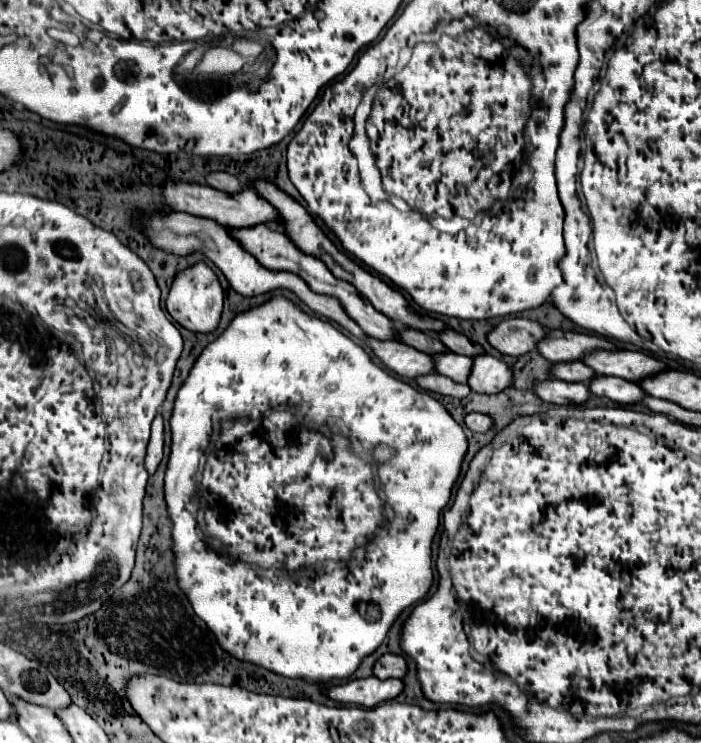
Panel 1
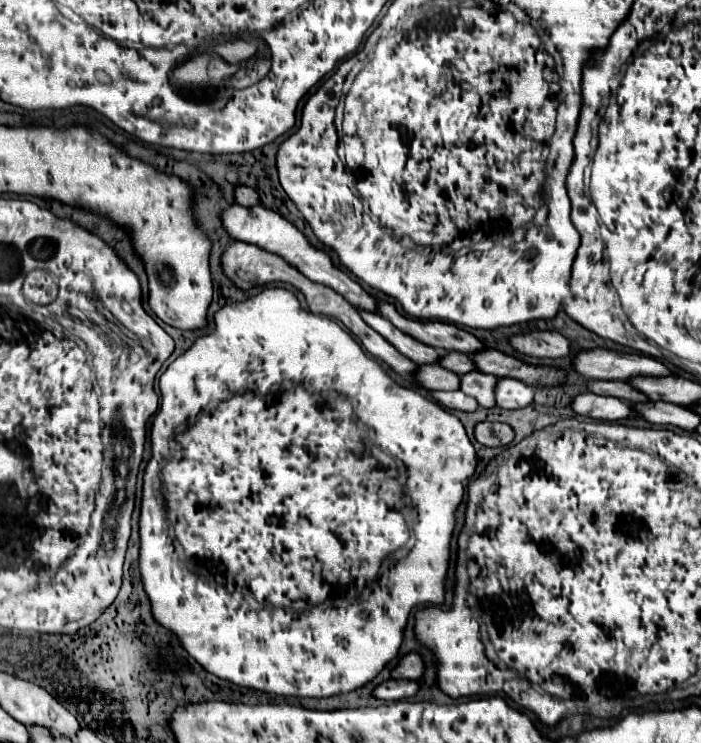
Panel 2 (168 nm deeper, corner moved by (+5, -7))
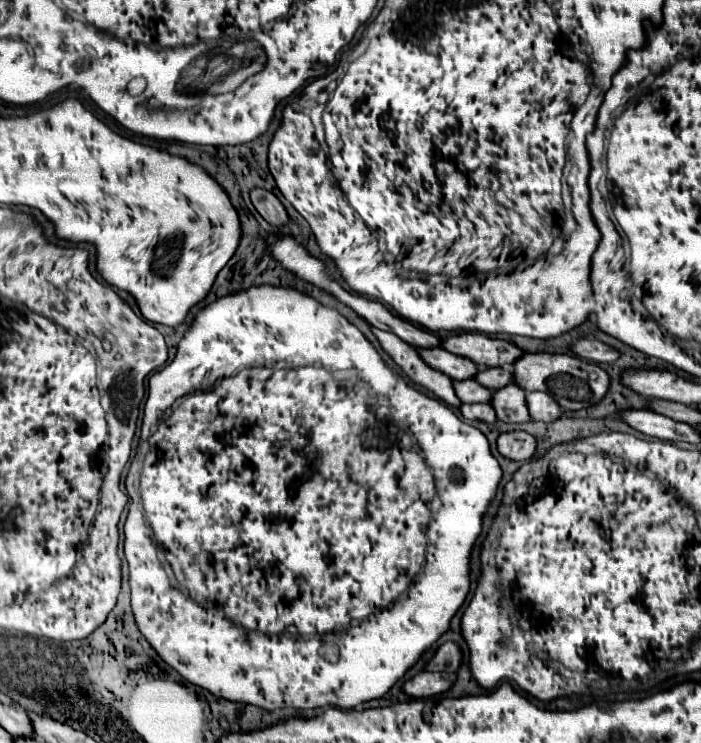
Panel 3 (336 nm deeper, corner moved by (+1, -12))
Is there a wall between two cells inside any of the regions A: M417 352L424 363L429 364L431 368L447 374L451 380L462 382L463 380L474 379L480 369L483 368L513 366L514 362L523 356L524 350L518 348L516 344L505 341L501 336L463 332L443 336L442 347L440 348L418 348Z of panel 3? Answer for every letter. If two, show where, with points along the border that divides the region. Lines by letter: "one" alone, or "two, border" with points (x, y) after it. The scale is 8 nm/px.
A: two, border (442, 347), (471, 359), (480, 368)

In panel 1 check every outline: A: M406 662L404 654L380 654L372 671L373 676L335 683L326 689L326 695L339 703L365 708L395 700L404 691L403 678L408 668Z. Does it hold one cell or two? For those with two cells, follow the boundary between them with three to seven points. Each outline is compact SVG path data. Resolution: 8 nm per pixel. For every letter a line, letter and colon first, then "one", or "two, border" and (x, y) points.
A: two, border (374, 675), (381, 679), (387, 677), (402, 679)

